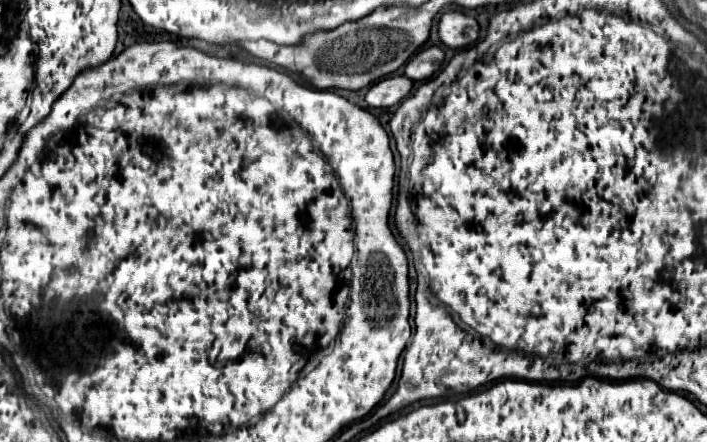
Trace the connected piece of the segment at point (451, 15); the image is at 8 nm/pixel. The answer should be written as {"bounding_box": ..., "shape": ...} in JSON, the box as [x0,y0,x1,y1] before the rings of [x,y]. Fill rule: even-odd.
{"bounding_box":[439,12,479,48],"shape":[[[445,12],[439,22],[439,38],[449,48],[469,48],[479,38],[479,24],[461,12]]]}

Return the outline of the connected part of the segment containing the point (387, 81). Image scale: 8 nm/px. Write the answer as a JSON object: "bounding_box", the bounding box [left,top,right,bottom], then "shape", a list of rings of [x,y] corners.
{"bounding_box":[365,76,413,108],"shape":[[[389,76],[373,84],[365,96],[365,102],[375,108],[387,108],[409,96],[413,82],[407,76]]]}

